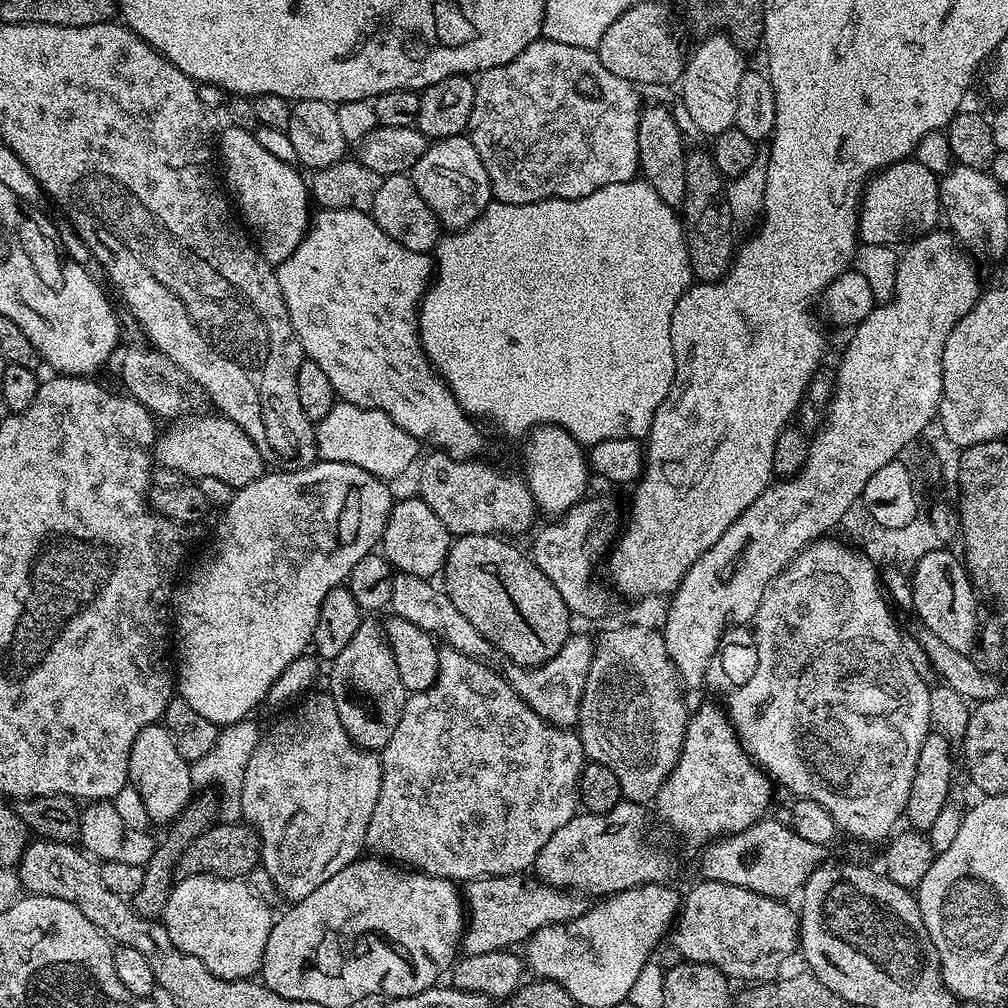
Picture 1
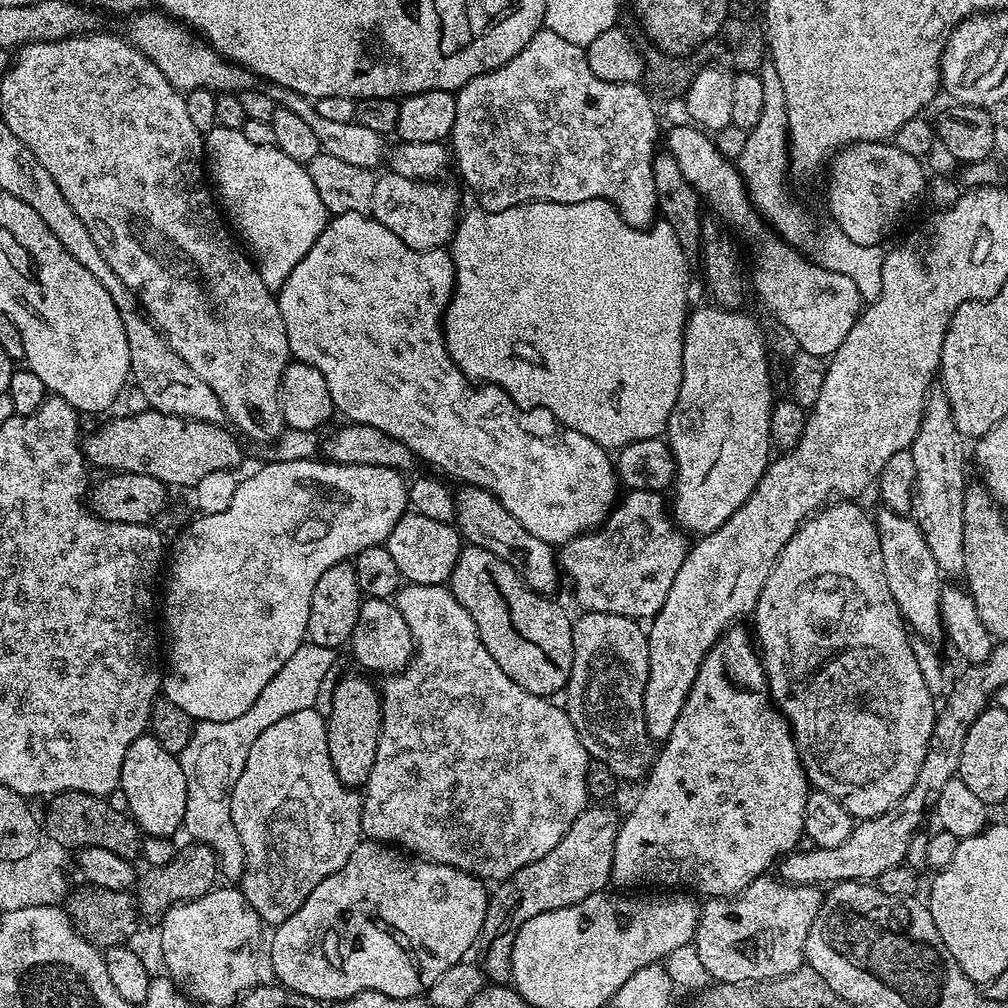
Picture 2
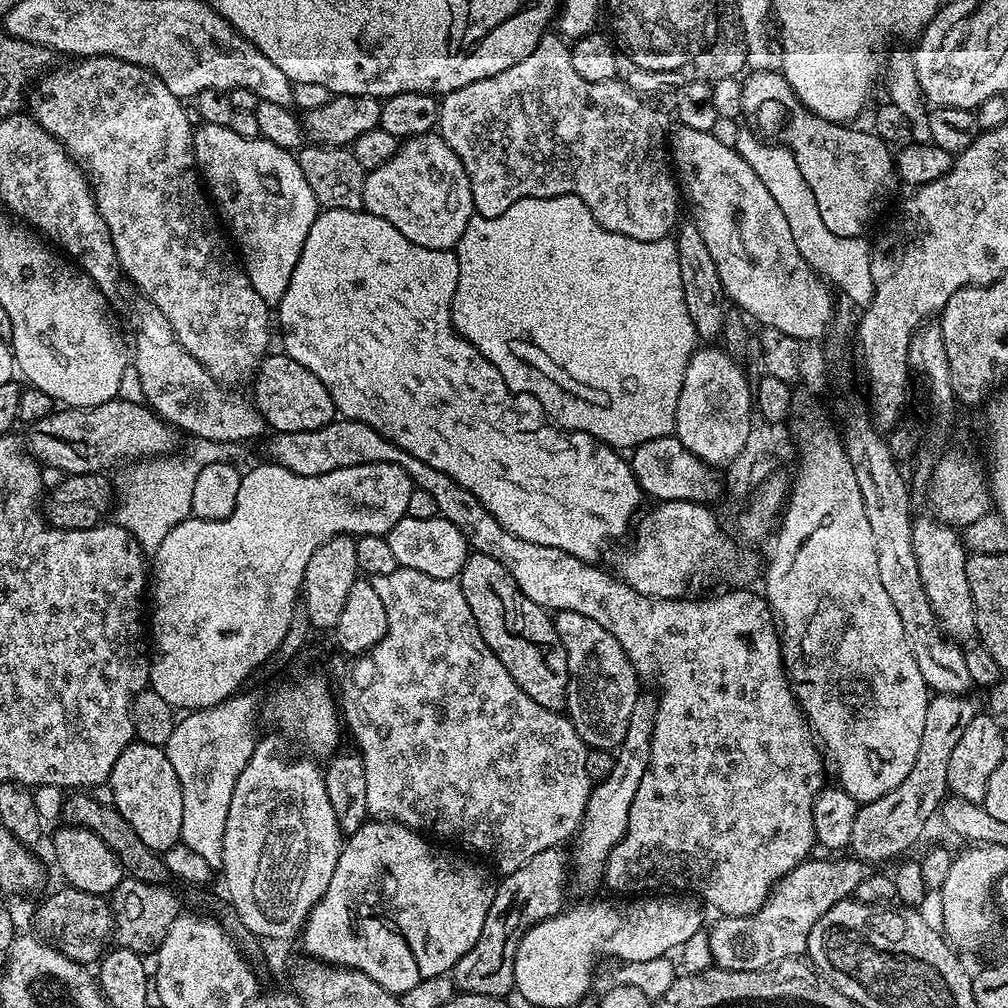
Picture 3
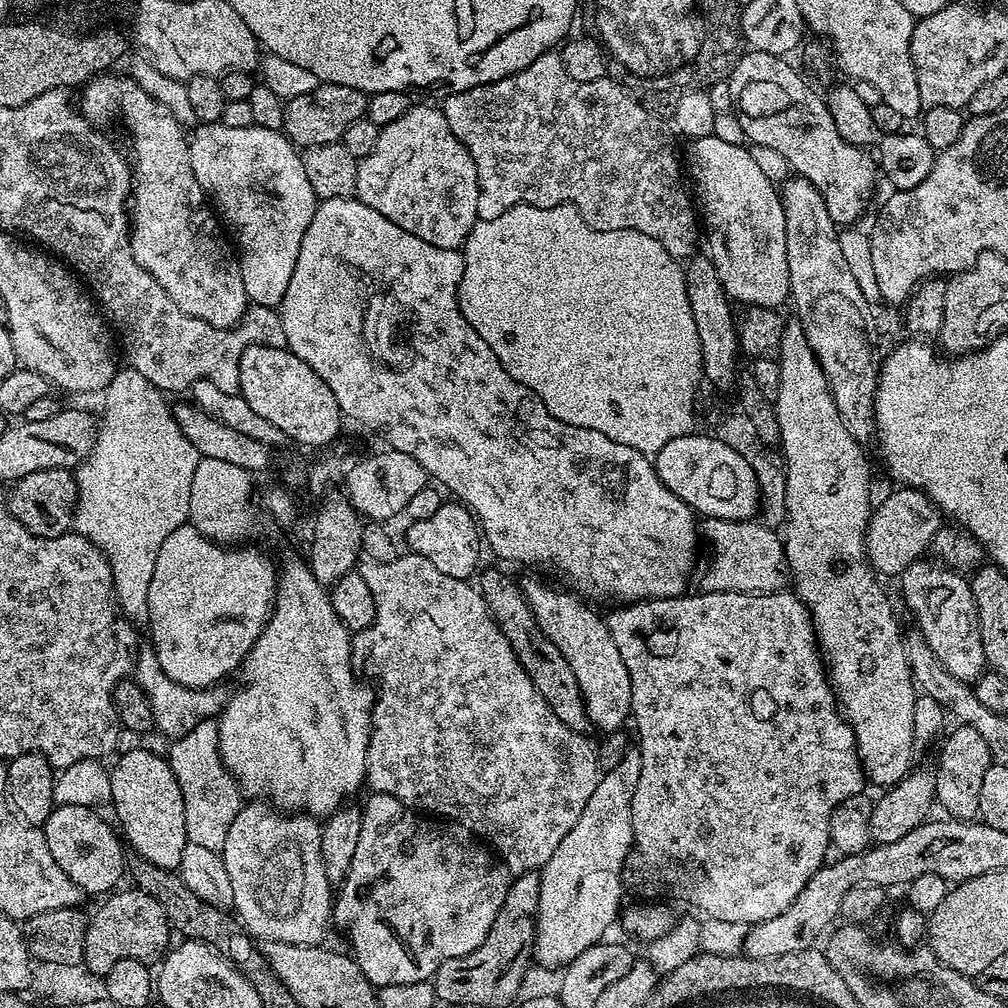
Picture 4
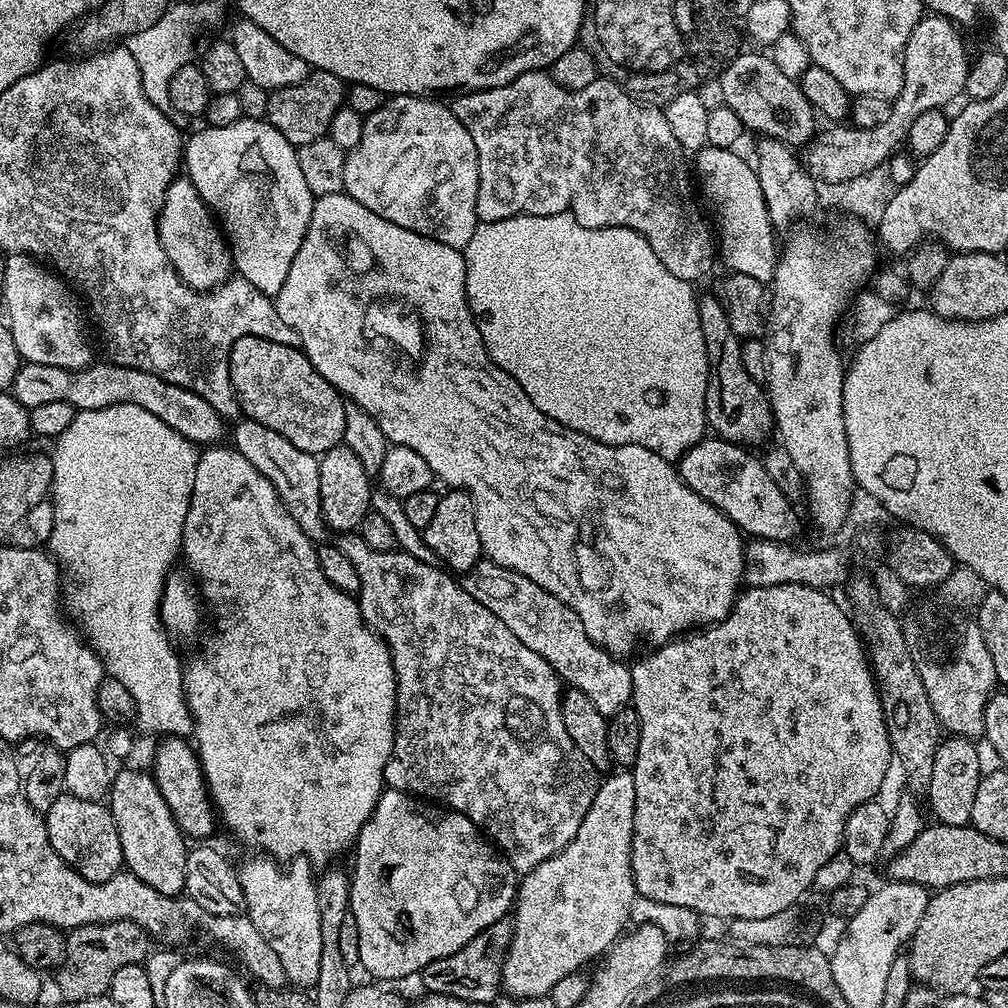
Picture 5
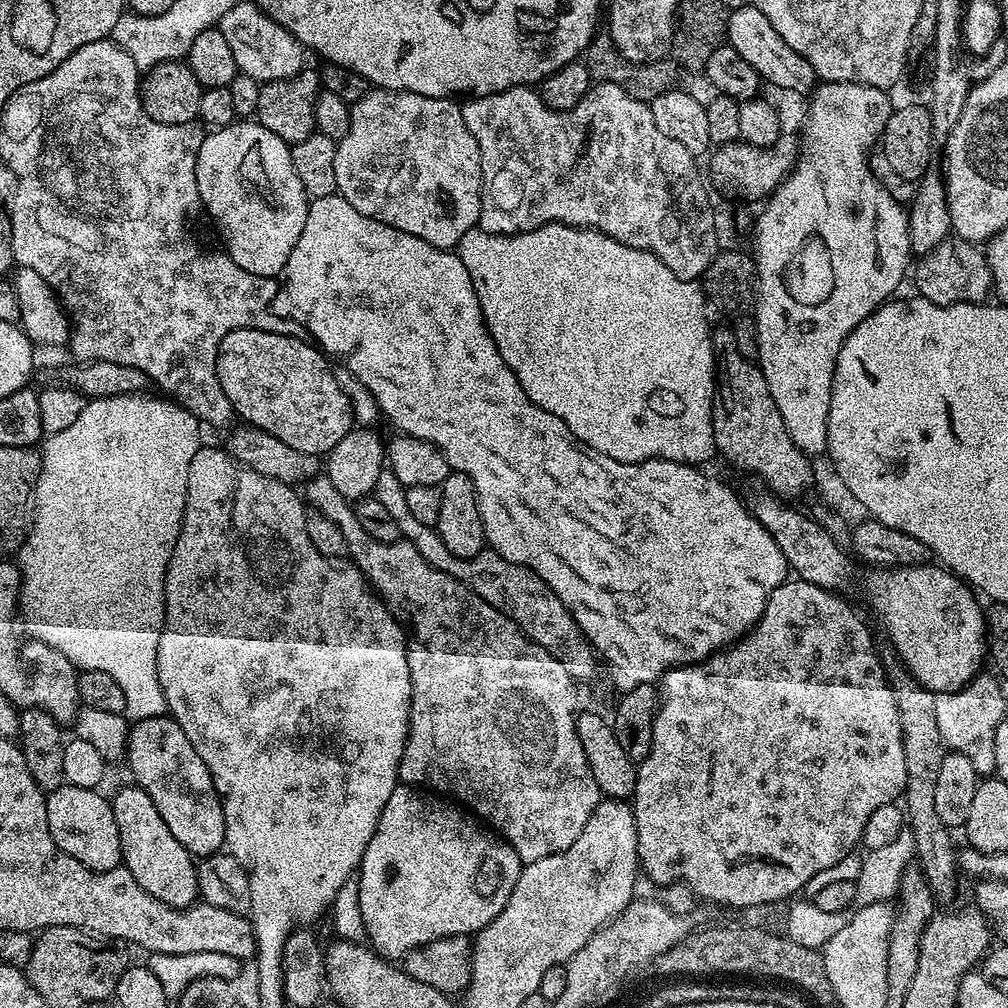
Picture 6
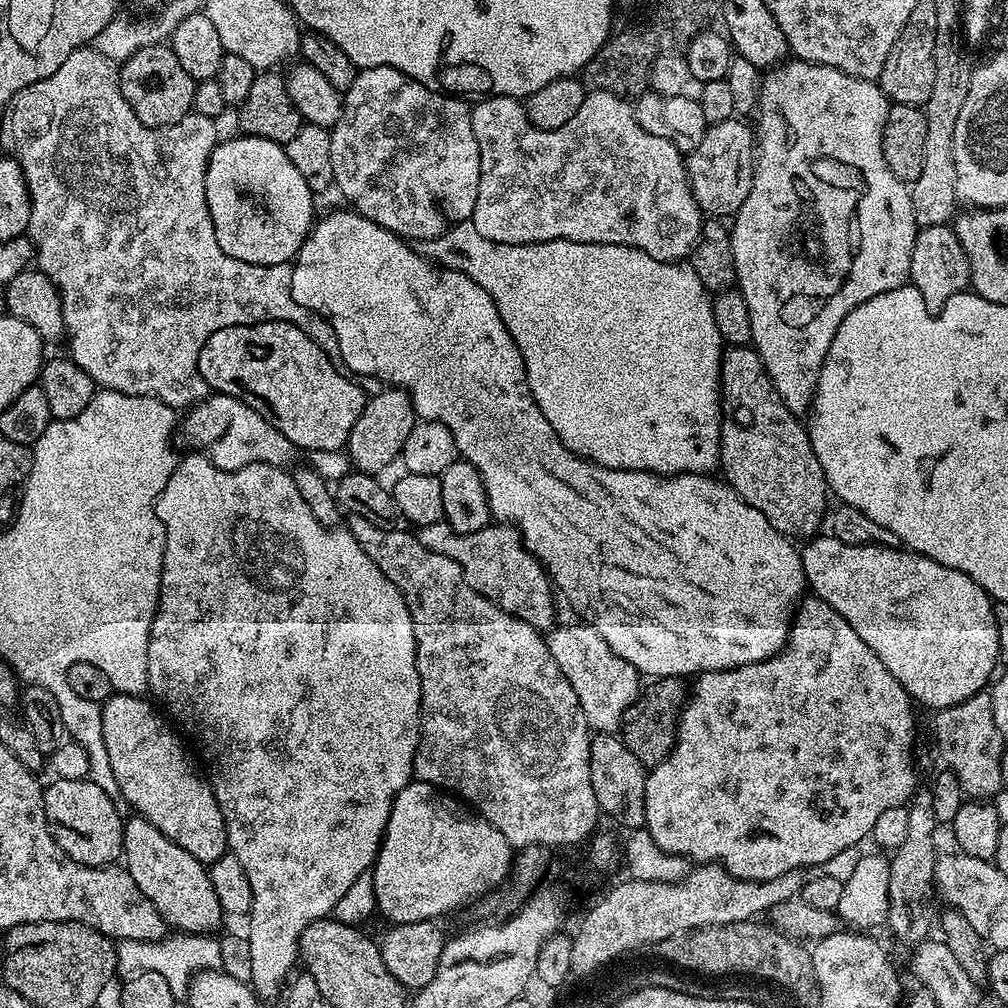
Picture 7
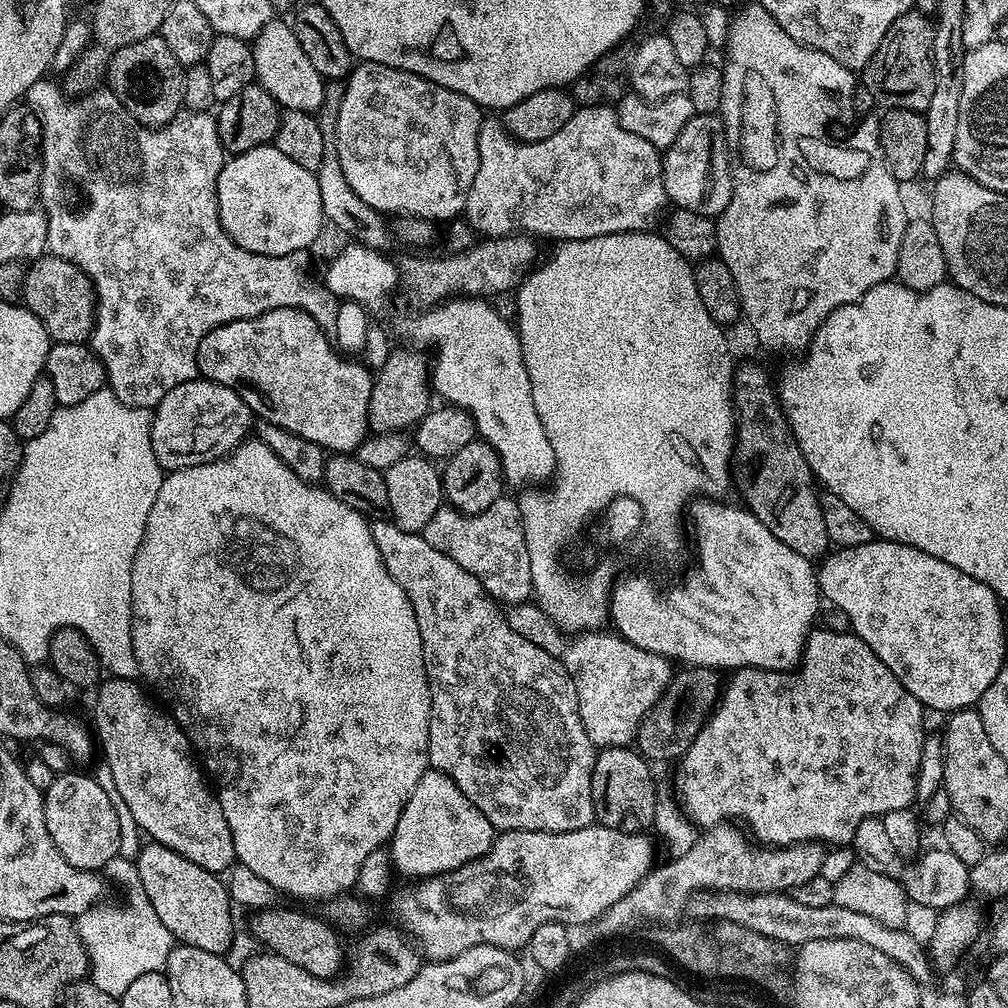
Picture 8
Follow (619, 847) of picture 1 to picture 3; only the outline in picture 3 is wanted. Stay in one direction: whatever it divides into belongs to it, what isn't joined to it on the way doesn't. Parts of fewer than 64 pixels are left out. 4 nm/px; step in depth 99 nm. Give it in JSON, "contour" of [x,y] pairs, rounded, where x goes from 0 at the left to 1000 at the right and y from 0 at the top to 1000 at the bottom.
{"contour":[[[559,840],[538,843],[538,847],[530,847],[522,859],[514,859],[514,863],[503,866],[499,870],[500,874],[492,877],[492,890],[486,899],[486,907],[482,919],[478,919],[478,927],[474,935],[464,945],[449,958],[446,965],[447,972],[456,984],[466,986],[482,986],[483,988],[503,989],[511,981],[510,954],[511,946],[514,945],[515,936],[519,929],[536,913],[546,912],[554,908],[561,900],[560,876],[563,873],[563,861],[565,865],[565,849],[560,846]]]}

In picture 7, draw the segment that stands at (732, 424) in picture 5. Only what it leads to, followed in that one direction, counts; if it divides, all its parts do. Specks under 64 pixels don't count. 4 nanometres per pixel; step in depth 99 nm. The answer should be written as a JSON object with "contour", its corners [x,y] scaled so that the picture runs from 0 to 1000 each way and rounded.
{"contour":[[[727,341],[717,346],[714,355],[714,459],[713,467],[717,475],[752,510],[760,513],[760,518],[783,534],[798,532],[805,534],[818,523],[819,507],[822,505],[823,485],[815,470],[812,450],[804,438],[795,414],[776,399],[772,387],[756,363],[756,355],[749,345]]]}

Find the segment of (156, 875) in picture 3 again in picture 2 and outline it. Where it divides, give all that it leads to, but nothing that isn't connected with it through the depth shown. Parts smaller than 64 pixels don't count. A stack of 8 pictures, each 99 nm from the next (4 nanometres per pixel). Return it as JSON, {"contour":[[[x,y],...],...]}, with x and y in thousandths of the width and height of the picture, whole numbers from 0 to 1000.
{"contour":[[[57,786],[44,798],[42,825],[49,834],[66,843],[100,841],[134,854],[141,845],[141,826],[126,805],[113,804],[106,793],[84,786]]]}

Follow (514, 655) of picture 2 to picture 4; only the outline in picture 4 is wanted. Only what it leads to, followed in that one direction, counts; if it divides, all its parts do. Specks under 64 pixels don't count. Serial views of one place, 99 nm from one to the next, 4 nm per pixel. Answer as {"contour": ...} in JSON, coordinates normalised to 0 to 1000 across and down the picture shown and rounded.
{"contour":[[[492,563],[479,567],[477,566],[474,571],[476,590],[484,598],[488,612],[491,613],[500,632],[506,637],[514,657],[518,657],[522,669],[526,669],[526,677],[530,677],[534,688],[542,692],[542,700],[550,704],[550,712],[554,712],[554,716],[558,716],[570,726],[582,727],[585,719],[579,689],[573,681],[573,673],[569,673],[565,657],[558,653],[558,645],[554,645],[554,641],[550,641],[550,637],[546,637],[546,633],[538,629],[523,595],[518,590],[517,580],[511,579],[502,568],[495,567]]]}

